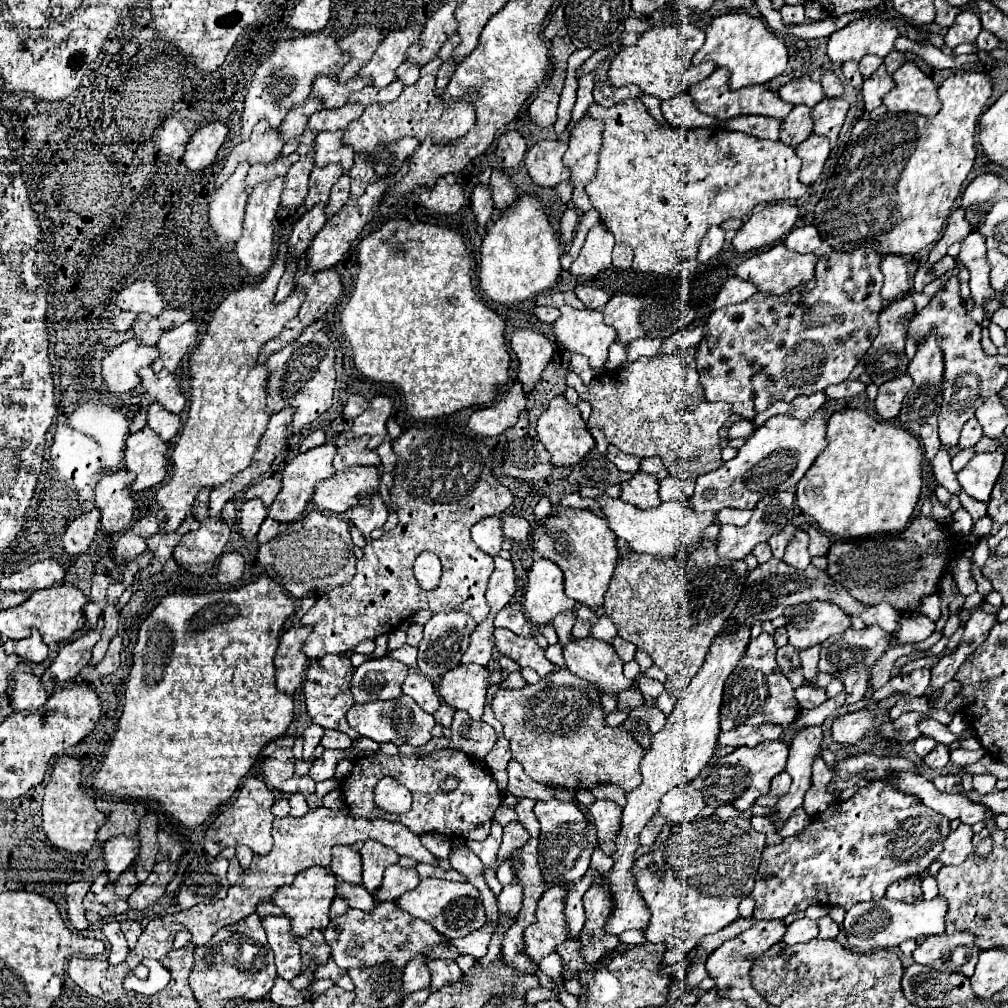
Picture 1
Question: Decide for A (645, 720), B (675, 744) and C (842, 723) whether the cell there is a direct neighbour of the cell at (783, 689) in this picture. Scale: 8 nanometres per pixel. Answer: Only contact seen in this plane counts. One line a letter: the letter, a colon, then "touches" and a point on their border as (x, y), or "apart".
A: apart
B: touches (726, 682)
C: apart

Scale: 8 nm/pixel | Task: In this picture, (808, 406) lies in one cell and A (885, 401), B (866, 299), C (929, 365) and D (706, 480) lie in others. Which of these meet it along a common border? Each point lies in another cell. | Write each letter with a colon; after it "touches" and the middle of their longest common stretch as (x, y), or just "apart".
A: apart
B: touches (787, 401)
C: apart
D: touches (792, 416)

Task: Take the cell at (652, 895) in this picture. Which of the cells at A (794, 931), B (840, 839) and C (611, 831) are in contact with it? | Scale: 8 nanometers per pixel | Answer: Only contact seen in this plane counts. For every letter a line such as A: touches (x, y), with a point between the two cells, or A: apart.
A: apart
B: touches (757, 870)
C: apart

